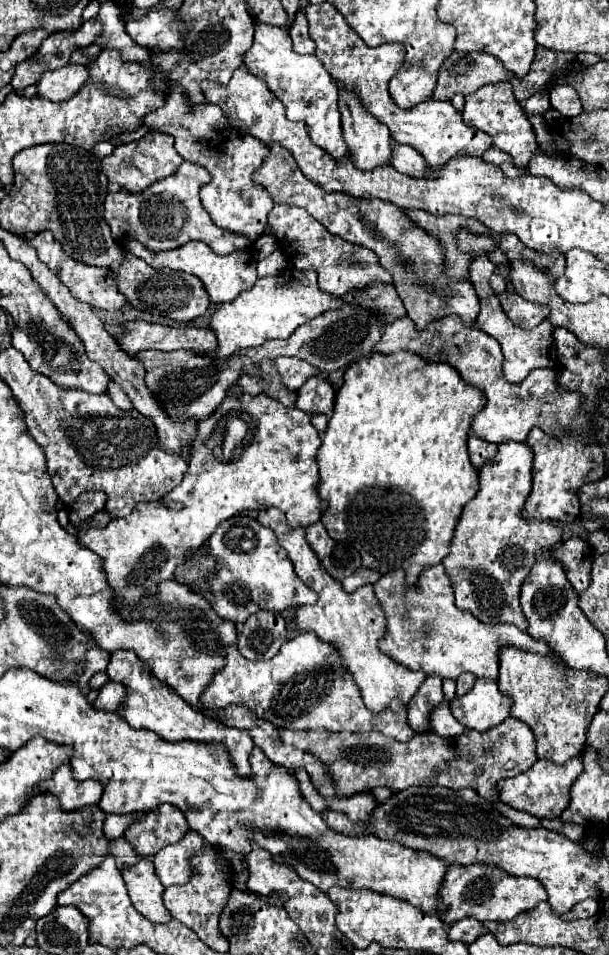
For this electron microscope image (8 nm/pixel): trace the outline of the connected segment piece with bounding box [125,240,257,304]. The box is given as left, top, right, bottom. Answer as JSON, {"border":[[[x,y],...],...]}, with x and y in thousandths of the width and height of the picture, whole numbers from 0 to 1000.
{"border":[[[218,251],[218,253],[209,253],[205,260],[209,260],[215,266],[235,270],[235,272],[238,272],[245,279],[251,279],[251,281],[268,281],[268,279],[274,279],[274,281],[297,283],[317,287],[317,289],[330,289],[337,304],[343,306],[343,312],[346,316],[353,316],[353,318],[379,316],[383,312],[389,312],[396,306],[409,304],[409,302],[422,295],[422,283],[419,283],[422,272],[419,272],[415,266],[409,266],[409,264],[383,264],[383,266],[376,266],[376,268],[360,268],[360,266],[353,266],[353,264],[350,264],[340,255],[333,255],[333,253],[314,253],[314,255],[304,255],[304,258],[291,260],[291,262],[261,264],[261,266],[245,264],[241,260],[235,260],[235,258],[232,258],[228,253],[222,253],[222,251]]]}

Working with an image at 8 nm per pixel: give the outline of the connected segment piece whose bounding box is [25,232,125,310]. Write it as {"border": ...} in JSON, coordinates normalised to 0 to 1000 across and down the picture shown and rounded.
{"border":[[[67,243],[61,247],[41,247],[41,251],[64,264],[64,272],[71,276],[80,279],[80,283],[87,287],[94,287],[100,291],[100,295],[113,302],[113,306],[133,314],[133,316],[143,316],[156,323],[169,323],[169,325],[195,325],[202,318],[205,318],[205,310],[195,306],[186,289],[182,289],[182,283],[176,281],[153,281],[153,279],[143,279],[143,276],[130,276],[123,274],[120,270],[107,268],[107,264],[100,262],[100,255],[84,247],[84,243]]]}

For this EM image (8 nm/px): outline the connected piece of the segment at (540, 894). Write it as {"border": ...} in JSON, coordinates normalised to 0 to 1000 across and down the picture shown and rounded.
{"border":[[[737,907],[731,926],[724,930],[724,963],[750,965],[764,959],[796,963],[842,963],[852,955],[872,953],[878,947],[898,942],[895,930],[875,919],[842,919],[816,907]]]}

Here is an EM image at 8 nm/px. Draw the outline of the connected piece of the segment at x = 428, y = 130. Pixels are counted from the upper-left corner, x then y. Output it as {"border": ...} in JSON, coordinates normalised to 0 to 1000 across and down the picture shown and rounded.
{"border":[[[540,2],[507,4],[504,21],[507,21],[507,38],[521,46],[517,59],[530,65],[544,82],[563,86],[570,94],[580,94],[589,101],[596,113],[639,134],[642,145],[655,151],[678,153],[704,174],[711,176],[731,174],[737,168],[750,165],[754,161],[790,163],[800,155],[806,155],[806,145],[790,136],[767,134],[760,130],[757,119],[744,113],[741,107],[701,105],[675,115],[658,115],[655,111],[649,111],[645,105],[639,105],[635,88],[642,80],[658,71],[665,61],[665,50],[658,46],[632,46],[619,50],[603,48],[573,29],[573,25],[563,21],[557,10]]]}

